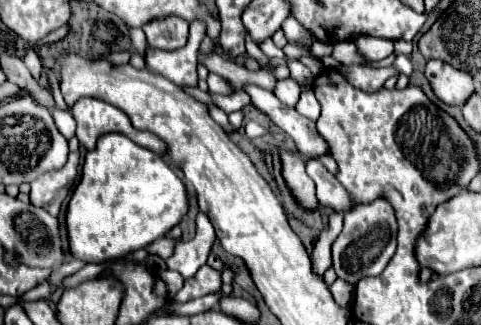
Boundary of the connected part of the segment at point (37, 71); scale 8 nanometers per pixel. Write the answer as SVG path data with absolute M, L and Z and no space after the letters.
M29 49L23 61L33 78L38 81L42 74L43 68L39 58L34 53L34 51Z

